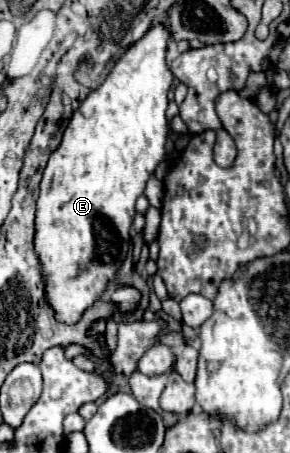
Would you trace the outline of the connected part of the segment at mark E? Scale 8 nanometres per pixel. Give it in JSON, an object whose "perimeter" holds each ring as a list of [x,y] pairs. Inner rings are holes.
{"perimeter":[[[157,25],[157,27],[149,29],[143,35],[143,39],[139,39],[137,43],[133,43],[125,51],[125,55],[115,63],[115,67],[111,69],[111,73],[103,81],[103,85],[99,89],[91,91],[89,97],[81,103],[81,107],[73,113],[69,125],[65,127],[61,145],[51,153],[49,163],[47,163],[47,167],[43,171],[43,179],[41,179],[41,185],[39,185],[41,193],[39,193],[39,199],[37,199],[37,213],[35,213],[35,239],[33,239],[33,243],[35,243],[35,253],[39,255],[39,263],[41,263],[41,271],[43,271],[47,303],[53,309],[55,319],[61,321],[61,323],[75,325],[83,317],[85,309],[89,309],[103,295],[107,283],[113,281],[113,277],[117,275],[117,269],[125,261],[127,249],[129,249],[129,231],[131,231],[131,223],[133,223],[133,217],[135,217],[135,201],[143,193],[145,183],[155,173],[157,165],[165,159],[165,143],[167,143],[167,119],[165,119],[165,111],[167,111],[167,103],[169,103],[167,93],[169,93],[171,83],[173,83],[173,73],[171,73],[169,63],[167,63],[167,45],[169,45],[169,41],[171,41],[171,35],[169,35],[167,27]]]}

